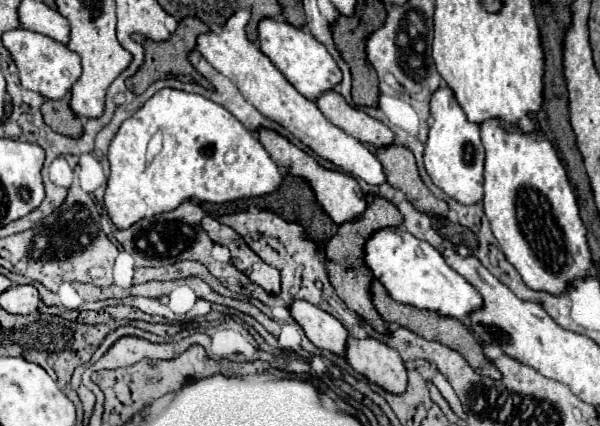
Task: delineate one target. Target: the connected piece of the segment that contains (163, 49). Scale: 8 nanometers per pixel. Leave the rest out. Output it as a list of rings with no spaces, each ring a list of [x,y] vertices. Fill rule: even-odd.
[[[186,16],[186,18],[180,20],[180,24],[178,24],[176,32],[170,36],[170,40],[154,42],[154,40],[148,40],[148,38],[146,38],[146,40],[142,42],[144,48],[146,48],[146,58],[144,58],[142,66],[138,68],[138,72],[126,80],[128,90],[134,92],[134,94],[142,94],[152,82],[162,80],[162,78],[178,78],[178,80],[182,80],[182,82],[196,82],[196,84],[200,84],[200,86],[212,90],[212,84],[210,84],[200,72],[196,72],[194,66],[192,66],[192,64],[188,62],[188,58],[186,58],[188,52],[196,48],[196,36],[202,34],[202,32],[208,32],[208,30],[210,30],[210,28],[208,28],[202,20],[198,20],[198,18],[194,18],[194,16]]]

